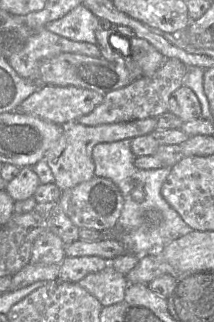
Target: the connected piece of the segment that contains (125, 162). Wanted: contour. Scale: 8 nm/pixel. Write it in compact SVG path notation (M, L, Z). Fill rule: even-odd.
M131 139L99 143L94 146L92 157L95 164L95 176L110 179L122 194L123 208L117 222L117 229L112 231L112 235L122 243L126 253L142 255L157 252L174 239L192 231L161 193L162 185L171 167L138 169L134 164L136 156L131 150ZM150 208L159 209L163 215L163 220L158 226L146 223L145 211Z

